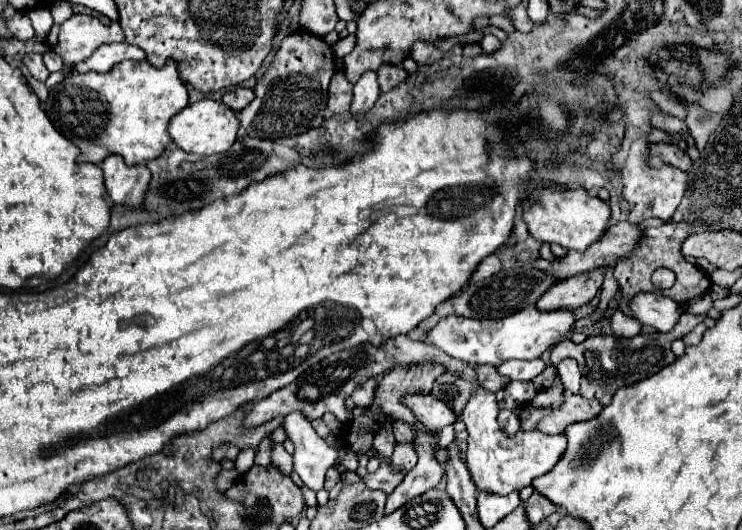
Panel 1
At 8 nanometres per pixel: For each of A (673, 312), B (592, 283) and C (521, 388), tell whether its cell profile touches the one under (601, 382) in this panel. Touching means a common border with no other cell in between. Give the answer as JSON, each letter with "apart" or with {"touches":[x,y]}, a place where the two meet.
{"A":{"touches":[673,326]},"B":"apart","C":"apart"}

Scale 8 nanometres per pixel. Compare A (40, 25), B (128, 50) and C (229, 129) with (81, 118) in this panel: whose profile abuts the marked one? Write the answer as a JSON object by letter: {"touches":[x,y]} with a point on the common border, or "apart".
{"A":"apart","B":{"touches":[109,69]},"C":{"touches":[169,122]}}

